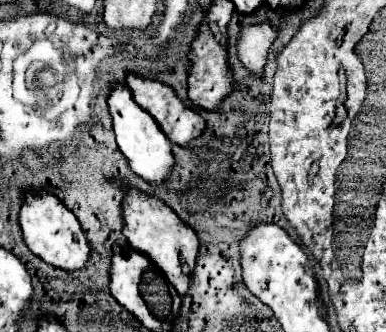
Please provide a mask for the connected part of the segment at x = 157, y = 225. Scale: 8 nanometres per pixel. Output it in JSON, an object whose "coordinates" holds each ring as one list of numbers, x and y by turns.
{"coordinates":[[127,193,123,201,123,215,123,233,129,245,133,245,133,249,139,249,139,253,145,253,157,265,157,269,161,269,161,273,177,289,179,295,189,293,191,273,195,269,201,247,197,233,189,225,185,225,165,203,155,197,145,197,141,193]]}

